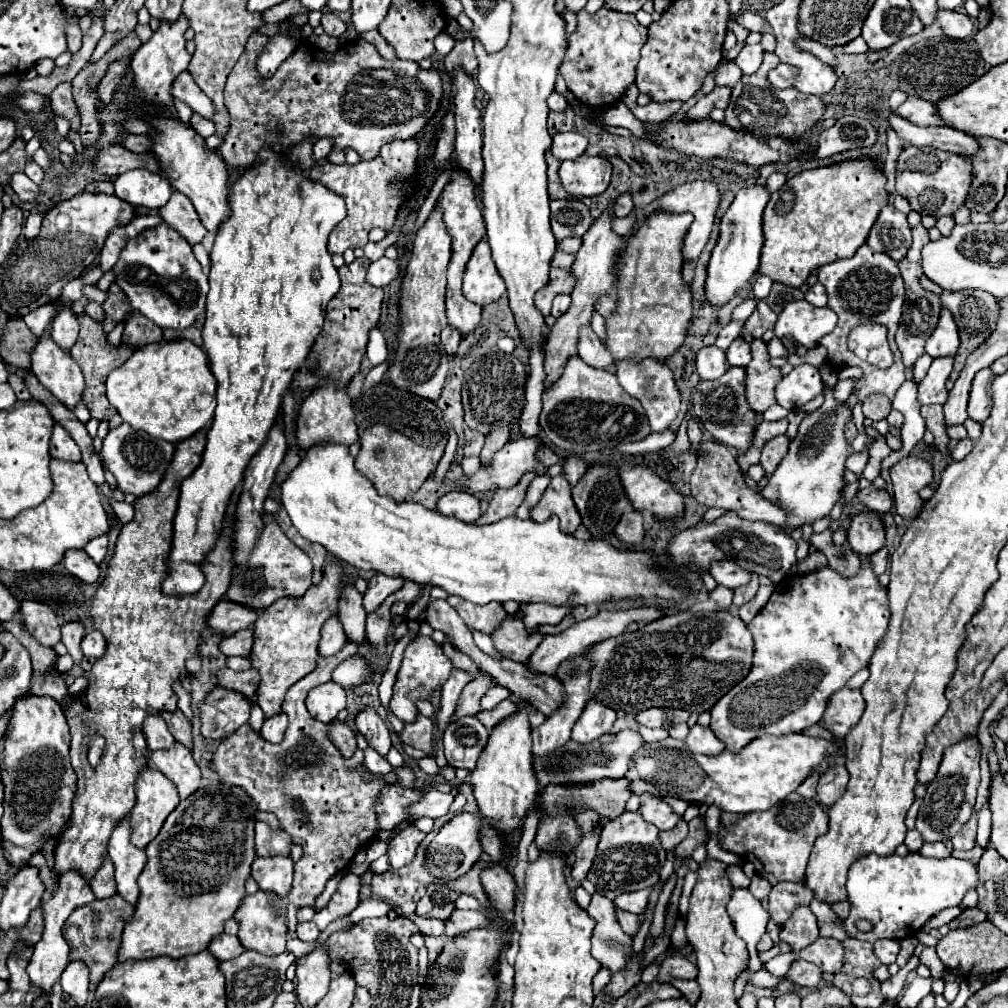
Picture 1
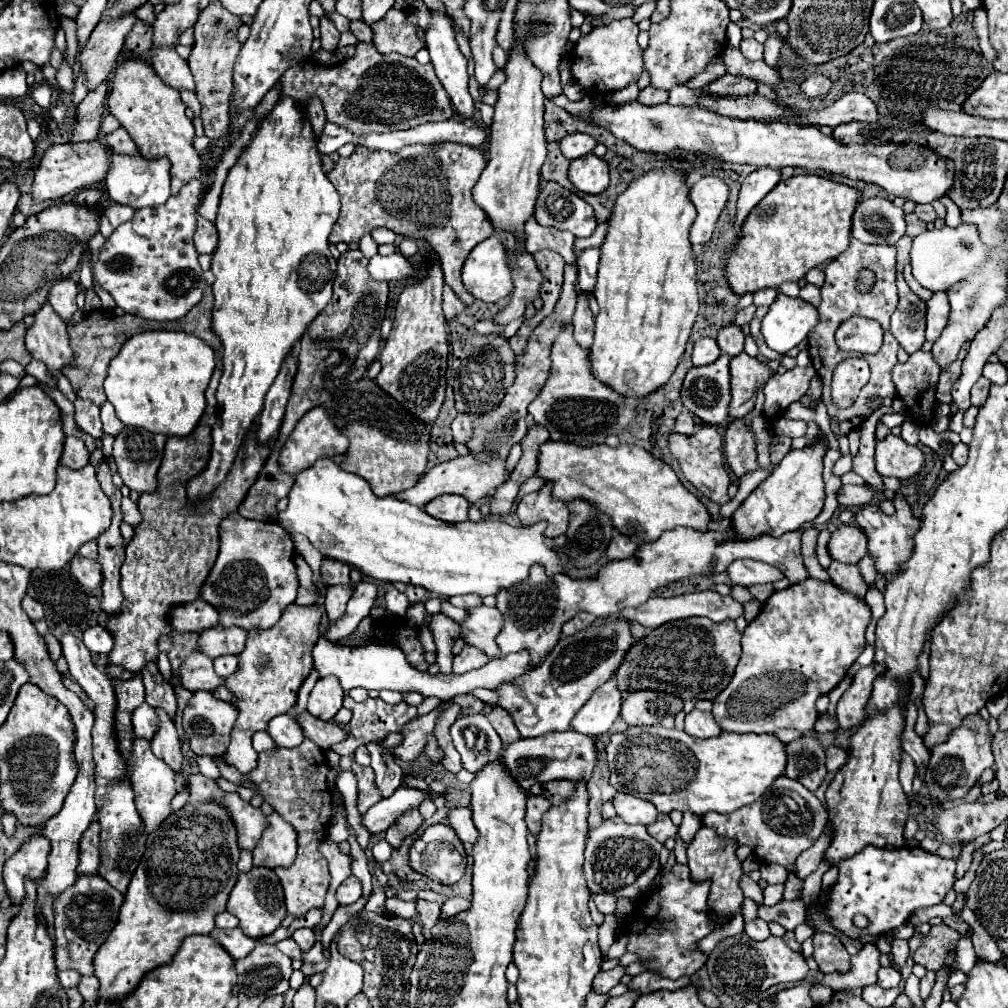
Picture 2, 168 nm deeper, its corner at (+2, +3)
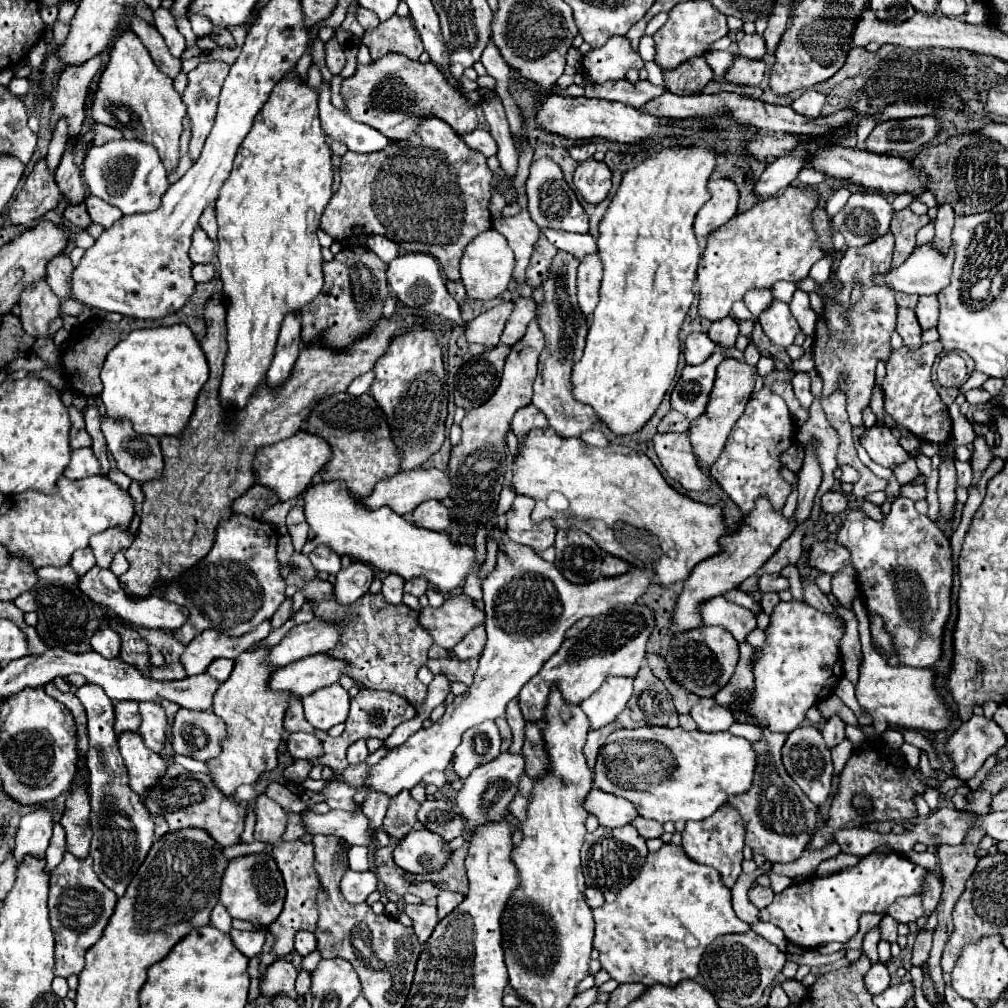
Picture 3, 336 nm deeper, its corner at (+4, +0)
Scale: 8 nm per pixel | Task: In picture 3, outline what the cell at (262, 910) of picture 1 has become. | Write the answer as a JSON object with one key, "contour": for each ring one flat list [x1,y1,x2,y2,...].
{"contour":[[270,853,234,857,222,875,220,901,234,919,246,919,256,927,268,927,280,915,284,897,286,897,284,879]]}

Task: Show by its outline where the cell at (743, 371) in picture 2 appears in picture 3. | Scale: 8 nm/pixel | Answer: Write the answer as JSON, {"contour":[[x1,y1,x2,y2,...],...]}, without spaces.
{"contour":[[724,359,718,365,706,411,696,421,692,421,690,429,688,429,688,439,690,439,692,451,702,469,712,467,716,463,716,459,720,457,734,423,738,421,738,417,742,415,742,411,746,407,746,399,750,399,750,395,754,391,754,381,756,381,756,367,750,367,738,359]]}

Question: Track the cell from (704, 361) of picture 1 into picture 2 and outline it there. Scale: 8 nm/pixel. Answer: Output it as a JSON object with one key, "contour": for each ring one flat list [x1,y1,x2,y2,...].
{"contour":[[700,338,694,344,694,352,692,352,692,362,694,366,706,366,716,362,720,356,720,348,716,344,714,338]]}

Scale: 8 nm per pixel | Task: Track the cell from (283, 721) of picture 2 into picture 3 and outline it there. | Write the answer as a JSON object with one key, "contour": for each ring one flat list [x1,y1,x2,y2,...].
{"contour":[[292,733,288,751,294,759,316,759,322,757,322,741,310,733]]}

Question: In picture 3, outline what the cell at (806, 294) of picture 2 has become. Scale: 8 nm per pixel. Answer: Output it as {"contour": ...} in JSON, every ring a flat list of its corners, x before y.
{"contour":[[794,291,794,295,792,295,792,299,790,299,790,311,792,311,792,315,794,315,794,319,798,321,798,325,802,327,802,331,808,335,808,337,812,337,814,335,814,331,816,331,816,313,812,311,812,307,810,307,810,301,808,301,808,293,804,293,804,291]]}

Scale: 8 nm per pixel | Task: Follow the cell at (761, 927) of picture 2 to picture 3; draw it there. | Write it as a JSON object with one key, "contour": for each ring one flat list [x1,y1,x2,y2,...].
{"contour":[[664,843,658,851,650,853,640,867,636,879,618,891,614,903,604,903,592,909,596,931,594,949,598,949,598,961,602,969,608,971,610,979,618,983,642,983,646,987,662,983,674,987,684,979,694,979,698,975,698,965,706,947,720,935,748,931,750,925,740,921,732,909,732,893,722,883,720,873,712,867,692,861,682,845]]}

